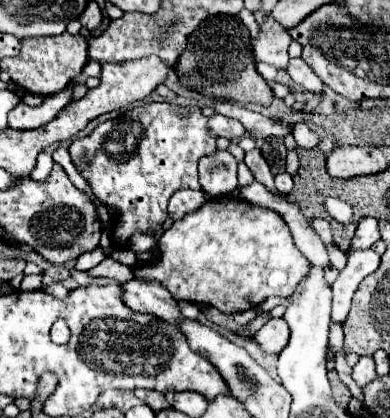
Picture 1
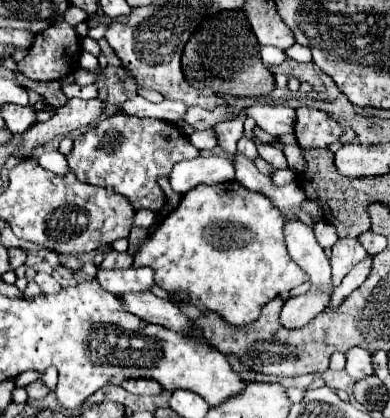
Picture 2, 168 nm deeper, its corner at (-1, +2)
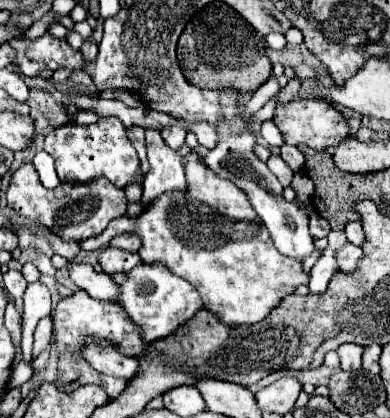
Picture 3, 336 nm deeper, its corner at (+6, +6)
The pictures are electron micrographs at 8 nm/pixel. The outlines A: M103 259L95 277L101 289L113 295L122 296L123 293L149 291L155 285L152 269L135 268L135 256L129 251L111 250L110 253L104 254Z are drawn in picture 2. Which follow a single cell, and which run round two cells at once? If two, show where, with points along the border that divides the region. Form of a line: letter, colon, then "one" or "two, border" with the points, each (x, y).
A: two, border (133, 266), (128, 268), (100, 268)

